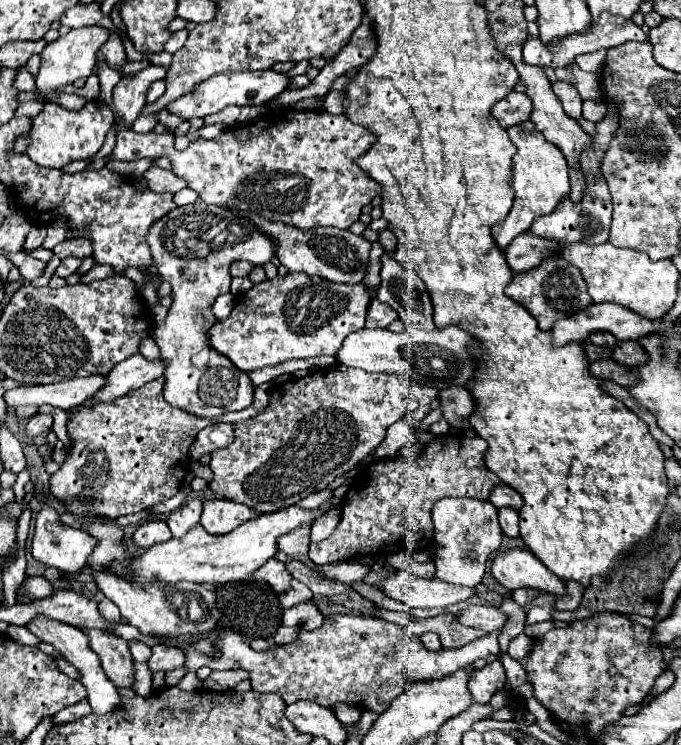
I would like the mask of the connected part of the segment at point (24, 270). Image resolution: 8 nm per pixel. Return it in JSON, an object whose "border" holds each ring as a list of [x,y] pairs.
{"border":[[[8,253],[8,257],[20,269],[24,281],[34,281],[34,279],[38,279],[38,277],[44,275],[46,263],[34,259],[32,255],[28,255],[28,253]]]}

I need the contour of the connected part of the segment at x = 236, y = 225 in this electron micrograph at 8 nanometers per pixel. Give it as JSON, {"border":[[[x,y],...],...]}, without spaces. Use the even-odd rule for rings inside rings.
{"border":[[[196,201],[192,205],[174,207],[160,217],[148,231],[148,245],[158,275],[172,285],[174,303],[162,323],[154,327],[154,341],[162,351],[164,369],[164,399],[196,417],[222,417],[230,411],[250,407],[254,401],[254,385],[246,373],[216,353],[208,345],[206,331],[214,325],[210,305],[214,299],[230,291],[230,263],[246,259],[252,265],[264,265],[276,255],[276,241],[262,233],[252,221],[240,217],[236,211]],[[208,377],[208,395],[236,395],[226,405],[208,405],[200,399],[200,381]]]}

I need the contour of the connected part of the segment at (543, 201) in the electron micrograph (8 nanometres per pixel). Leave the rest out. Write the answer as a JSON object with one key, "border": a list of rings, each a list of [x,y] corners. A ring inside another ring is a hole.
{"border":[[[526,121],[526,123],[514,125],[508,129],[508,135],[518,149],[514,155],[512,177],[510,177],[510,185],[512,185],[516,197],[514,197],[514,205],[512,205],[508,217],[502,221],[502,225],[498,223],[492,227],[492,237],[500,249],[506,249],[516,235],[530,229],[530,225],[534,223],[536,217],[550,215],[554,211],[554,207],[570,195],[566,159],[562,157],[558,147],[548,143],[542,137],[542,133],[538,133],[538,129],[534,129],[534,123]]]}

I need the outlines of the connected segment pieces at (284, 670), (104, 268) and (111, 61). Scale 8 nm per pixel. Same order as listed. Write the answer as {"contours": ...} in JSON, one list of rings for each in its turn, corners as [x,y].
{"contours":[[[[328,615],[322,627],[314,631],[300,631],[298,639],[292,645],[276,647],[274,651],[254,651],[242,639],[224,631],[218,647],[222,651],[220,659],[204,657],[194,653],[194,649],[184,649],[186,663],[180,669],[166,673],[166,685],[174,687],[190,671],[202,665],[208,665],[214,671],[226,671],[234,667],[244,667],[252,673],[252,689],[264,693],[278,693],[290,705],[298,699],[314,701],[322,707],[332,709],[336,703],[348,703],[376,713],[384,713],[390,703],[402,695],[406,683],[422,683],[442,679],[456,669],[472,665],[476,659],[486,657],[488,653],[498,655],[498,635],[502,631],[492,631],[474,639],[472,643],[458,649],[438,649],[428,651],[420,643],[420,637],[410,633],[406,627],[388,623],[374,617],[354,617],[354,615]]],[[[96,265],[82,277],[82,281],[90,283],[94,279],[104,279],[104,277],[110,277],[110,275],[114,275],[114,269],[110,265]]],[[[108,31],[108,33],[110,33],[110,37],[108,37],[106,45],[102,45],[100,51],[102,51],[104,57],[106,57],[106,65],[108,65],[110,69],[114,69],[114,71],[120,71],[120,67],[128,61],[128,59],[126,59],[126,51],[124,51],[124,45],[122,45],[120,35],[114,33],[114,31]]]]}

